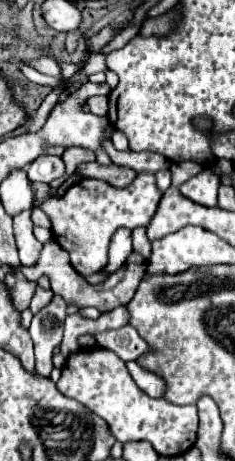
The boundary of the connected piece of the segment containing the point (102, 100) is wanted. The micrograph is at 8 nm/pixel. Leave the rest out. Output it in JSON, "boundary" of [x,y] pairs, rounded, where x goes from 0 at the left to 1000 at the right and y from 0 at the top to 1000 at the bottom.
{"boundary":[[[391,210],[374,215],[374,232],[400,249],[426,249],[426,254],[451,254],[460,245],[460,210]]]}

